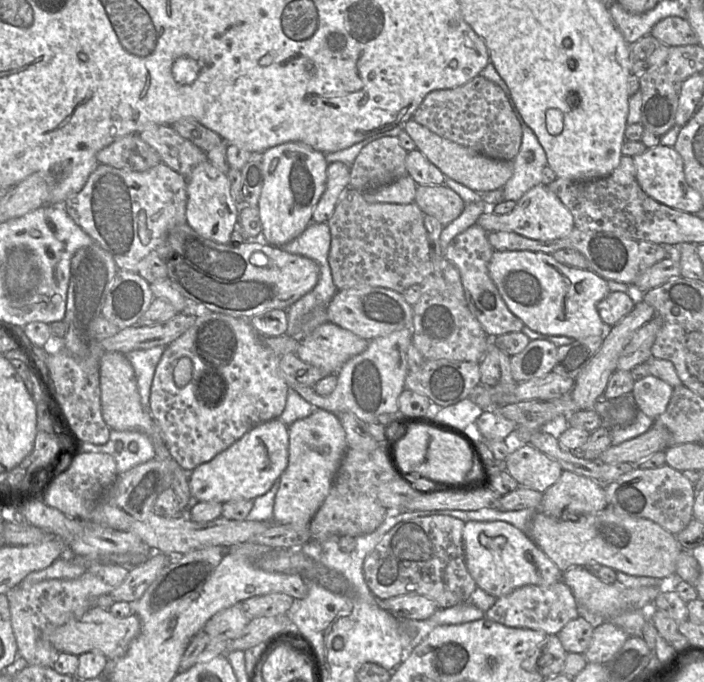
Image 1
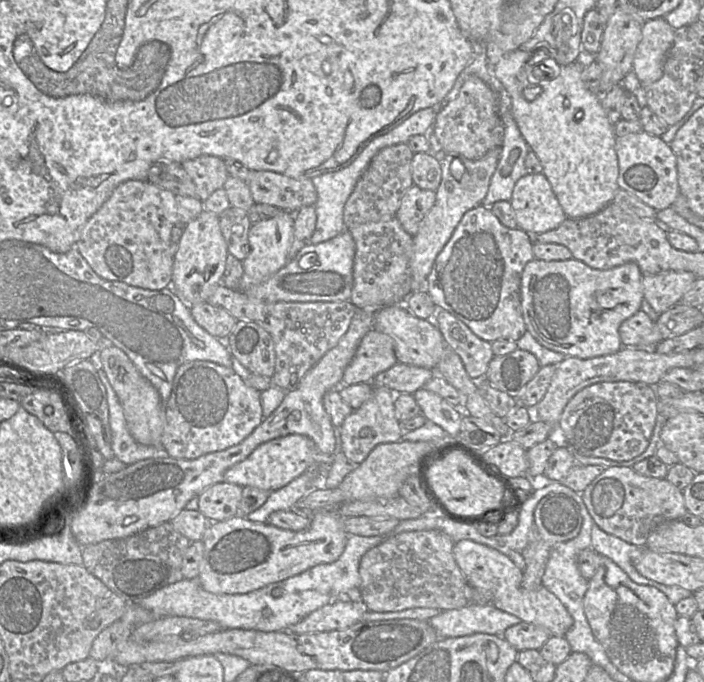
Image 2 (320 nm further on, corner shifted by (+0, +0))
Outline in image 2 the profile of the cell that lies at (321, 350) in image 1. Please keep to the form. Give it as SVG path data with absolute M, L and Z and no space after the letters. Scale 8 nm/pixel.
M372 328L362 338L354 358L345 368L342 384L369 383L396 363L392 338Z

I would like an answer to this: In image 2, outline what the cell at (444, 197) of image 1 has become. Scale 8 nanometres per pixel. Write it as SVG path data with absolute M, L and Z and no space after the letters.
M413 184L402 196L395 214L403 229L412 237L417 234L423 218L434 206L436 193Z

